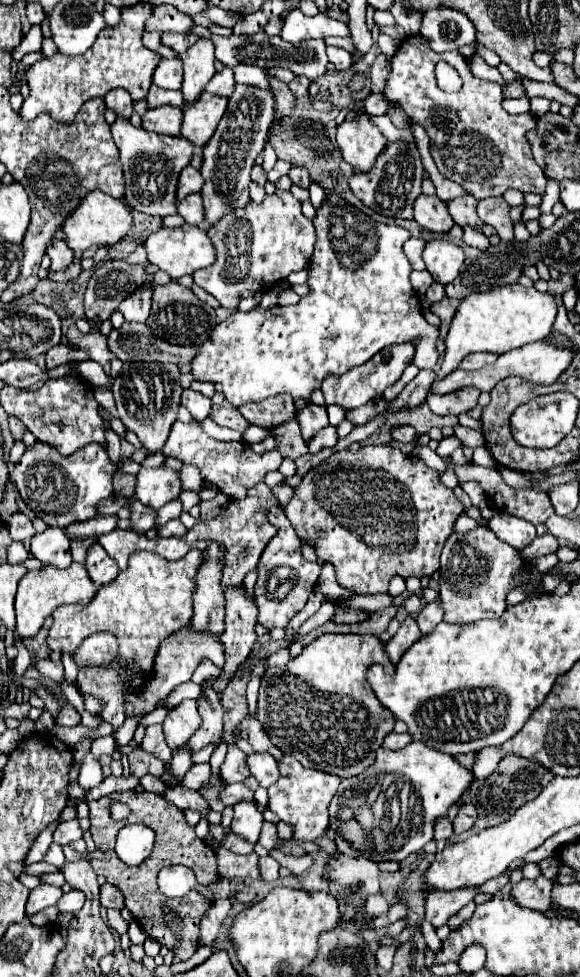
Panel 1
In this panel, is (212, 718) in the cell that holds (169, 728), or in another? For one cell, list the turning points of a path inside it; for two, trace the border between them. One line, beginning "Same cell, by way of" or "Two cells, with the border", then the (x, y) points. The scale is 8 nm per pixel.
Two cells, with the border (188, 744), (189, 740), (191, 739), (191, 736), (193, 736), (193, 734), (199, 729), (199, 726), (202, 722), (201, 715), (197, 710), (197, 701)

